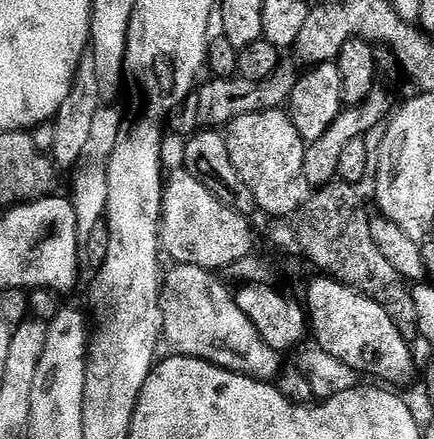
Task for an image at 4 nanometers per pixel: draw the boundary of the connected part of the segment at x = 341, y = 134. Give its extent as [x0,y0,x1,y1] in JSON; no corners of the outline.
[302,45,400,187]

